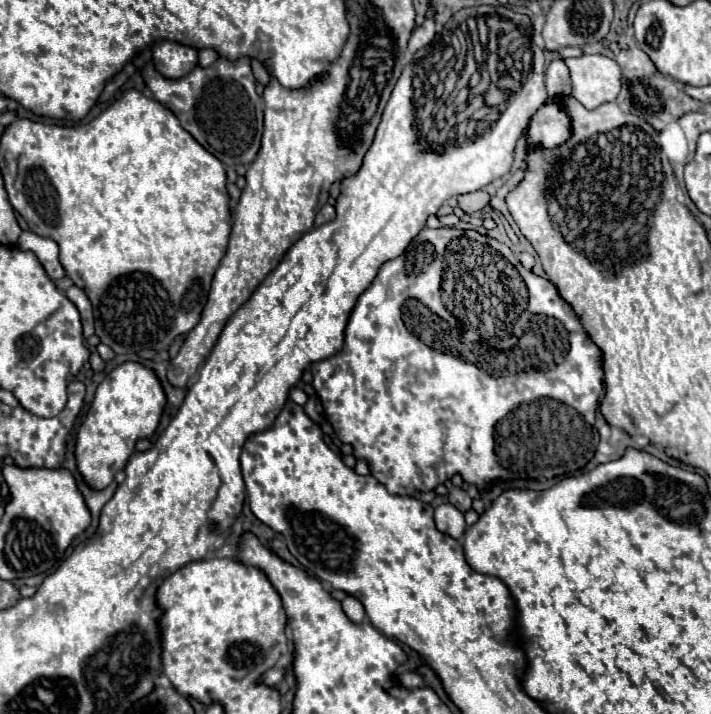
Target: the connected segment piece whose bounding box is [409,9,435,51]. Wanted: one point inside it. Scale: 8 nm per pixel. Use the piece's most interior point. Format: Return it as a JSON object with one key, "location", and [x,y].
{"location":[423,35]}

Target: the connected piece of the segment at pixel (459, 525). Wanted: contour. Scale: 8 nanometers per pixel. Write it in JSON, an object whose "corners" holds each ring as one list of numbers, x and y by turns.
{"corners":[[439,505,435,509,435,525,441,533,445,533,453,539,461,539,467,529,463,513,459,513,453,505]]}

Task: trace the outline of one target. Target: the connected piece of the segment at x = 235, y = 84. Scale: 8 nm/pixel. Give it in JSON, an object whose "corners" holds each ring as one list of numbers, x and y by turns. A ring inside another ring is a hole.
{"corners":[[247,57,231,63,217,59,209,67,195,67,189,75,169,81,161,77,151,63,143,69,143,77,155,99,167,107,211,155,225,165,249,165,261,149,263,135,263,101,257,95,257,83]]}

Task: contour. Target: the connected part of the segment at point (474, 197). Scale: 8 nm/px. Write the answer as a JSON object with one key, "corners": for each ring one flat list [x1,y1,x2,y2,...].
{"corners":[[475,191,469,195,461,195,457,201,465,213,475,213,475,211,483,211,491,203,491,197,485,191]]}

